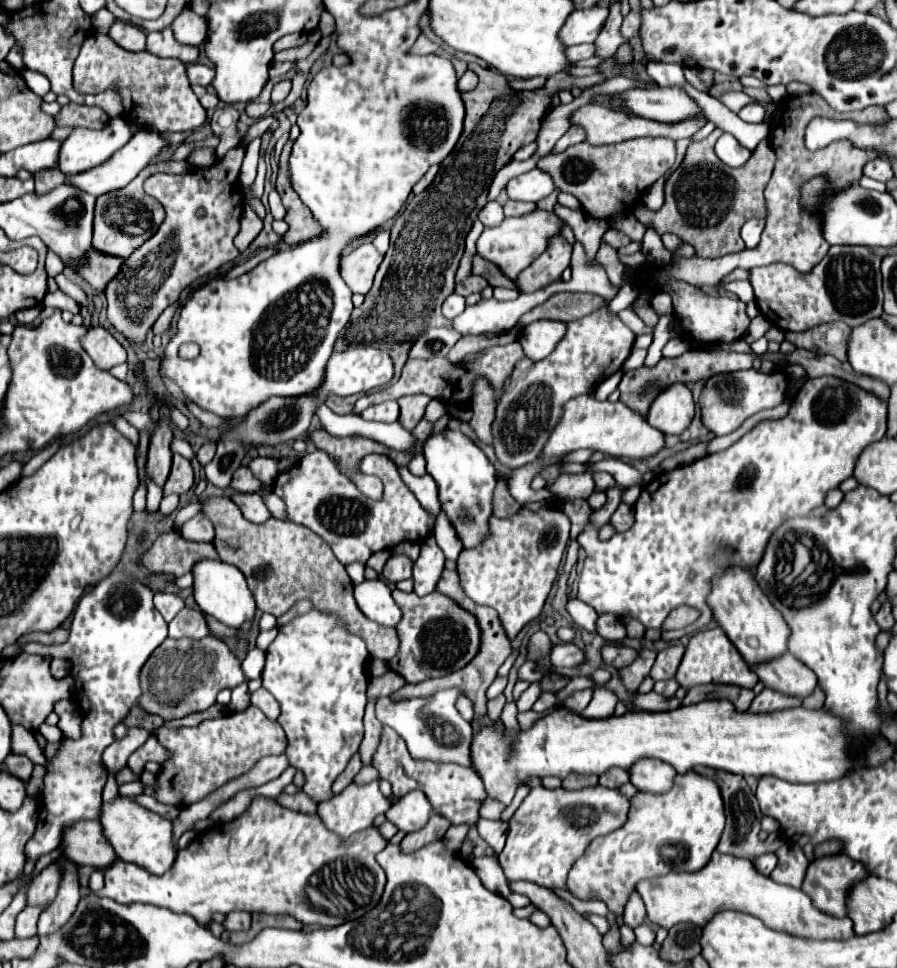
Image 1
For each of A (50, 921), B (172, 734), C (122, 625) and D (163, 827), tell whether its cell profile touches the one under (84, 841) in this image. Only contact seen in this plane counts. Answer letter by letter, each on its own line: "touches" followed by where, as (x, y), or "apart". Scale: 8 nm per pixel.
A: touches (71, 861)
B: apart
C: touches (73, 823)
D: touches (107, 840)

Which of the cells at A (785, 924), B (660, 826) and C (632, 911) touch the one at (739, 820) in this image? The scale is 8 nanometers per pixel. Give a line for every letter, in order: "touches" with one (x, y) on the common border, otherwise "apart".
A: touches (736, 856)
B: touches (722, 802)
C: apart

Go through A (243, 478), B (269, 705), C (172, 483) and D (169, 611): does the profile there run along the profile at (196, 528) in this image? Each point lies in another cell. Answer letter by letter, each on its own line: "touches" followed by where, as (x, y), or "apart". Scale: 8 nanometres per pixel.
A: apart
B: apart
C: apart
D: apart

